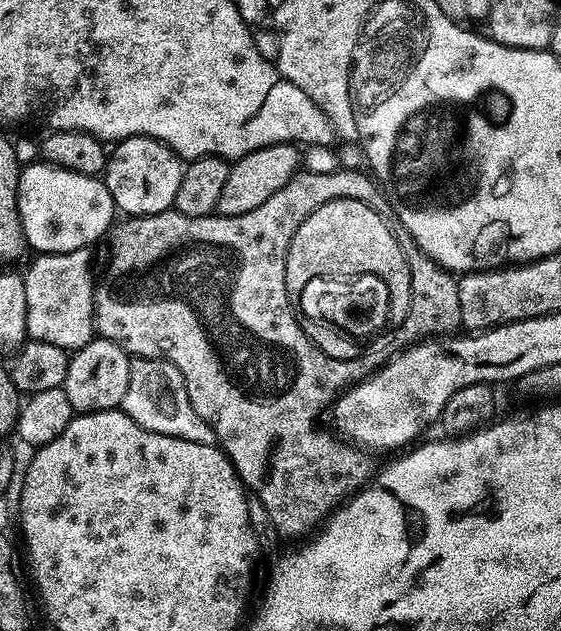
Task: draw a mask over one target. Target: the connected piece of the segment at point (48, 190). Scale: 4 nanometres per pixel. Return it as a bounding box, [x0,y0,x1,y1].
[17,160,117,254]

